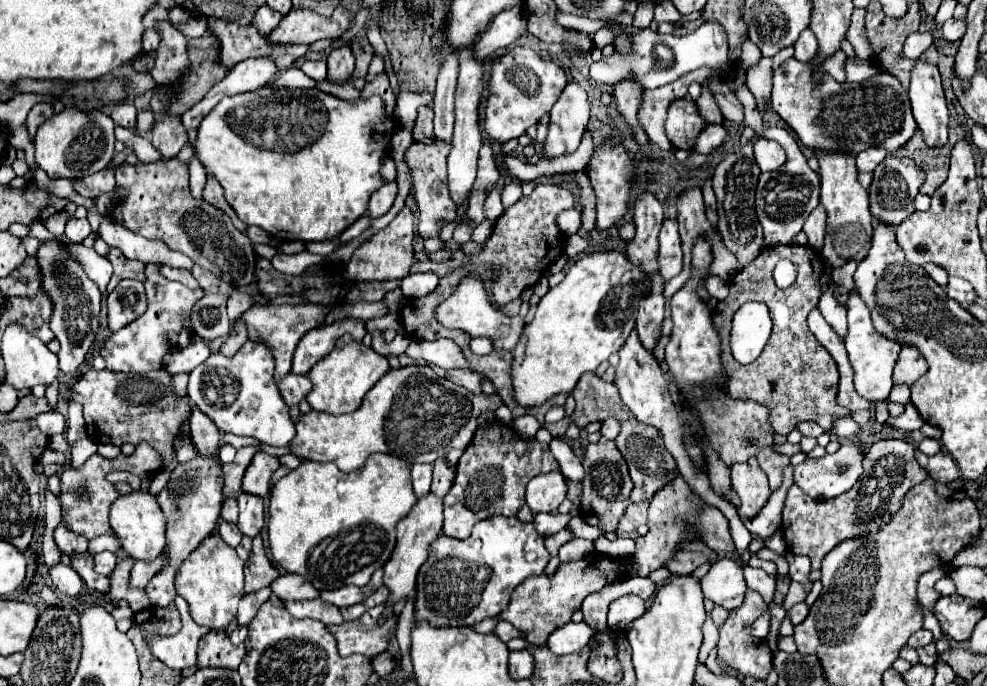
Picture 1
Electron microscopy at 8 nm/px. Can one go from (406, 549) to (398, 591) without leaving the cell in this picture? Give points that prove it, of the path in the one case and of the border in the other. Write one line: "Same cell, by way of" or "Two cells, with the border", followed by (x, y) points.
Same cell, by way of (408, 570)

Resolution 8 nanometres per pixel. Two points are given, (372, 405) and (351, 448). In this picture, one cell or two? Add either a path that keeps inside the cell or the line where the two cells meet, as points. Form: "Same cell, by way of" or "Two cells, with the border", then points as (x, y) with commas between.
Same cell, by way of (367, 425)

